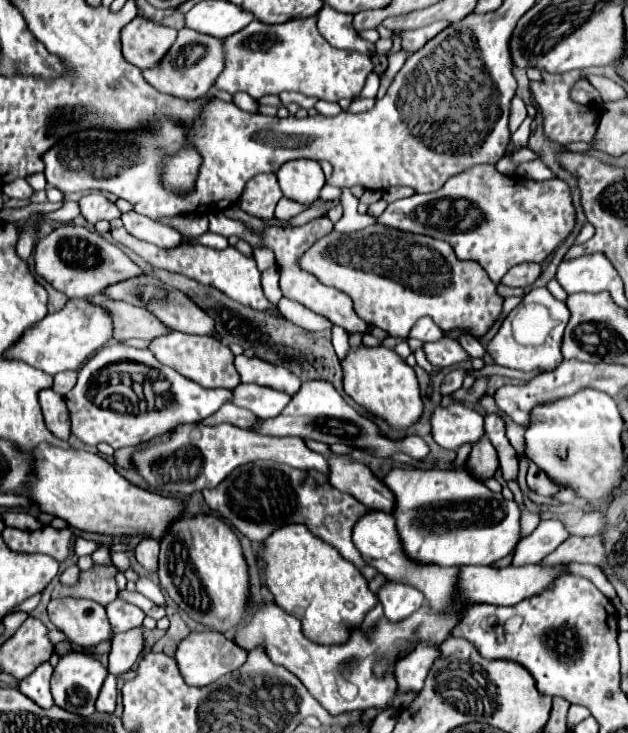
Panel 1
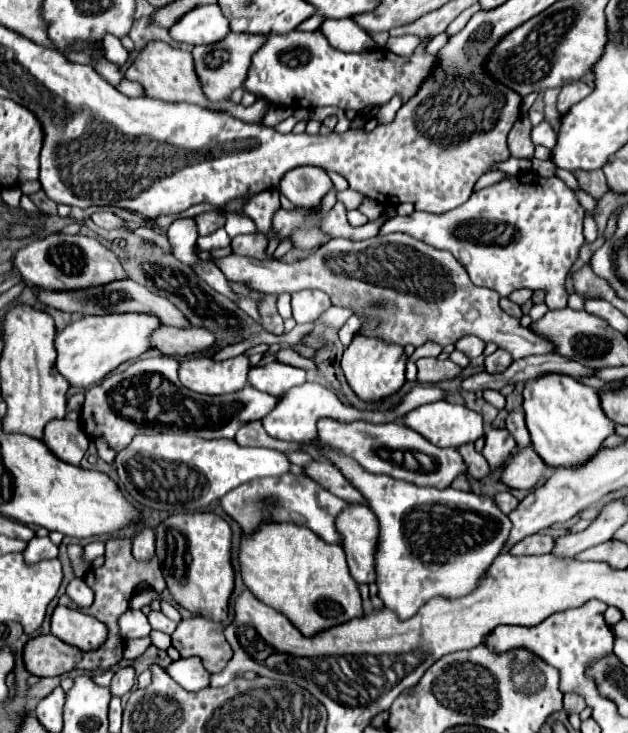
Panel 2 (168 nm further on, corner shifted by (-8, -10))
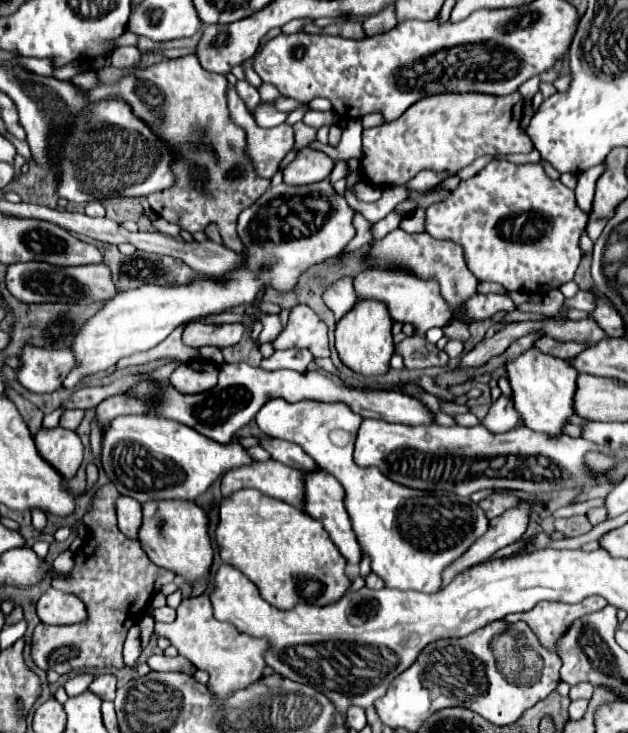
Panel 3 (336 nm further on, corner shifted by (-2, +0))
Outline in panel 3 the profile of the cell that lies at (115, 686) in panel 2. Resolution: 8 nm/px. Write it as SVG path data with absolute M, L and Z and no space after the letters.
M100 674L92 684L90 690L98 694L102 700L114 700L116 694L116 676L114 674Z

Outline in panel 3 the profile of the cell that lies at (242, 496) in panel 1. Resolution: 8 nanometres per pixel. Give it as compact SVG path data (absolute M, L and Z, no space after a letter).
M276 460L254 462L250 468L236 468L222 476L222 498L228 498L242 488L254 488L304 510L304 484L306 476L296 468Z

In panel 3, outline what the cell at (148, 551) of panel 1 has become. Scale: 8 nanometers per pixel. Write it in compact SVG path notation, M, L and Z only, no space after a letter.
M122 496L116 504L118 508L118 528L124 536L138 540L138 532L142 526L142 508L134 498Z

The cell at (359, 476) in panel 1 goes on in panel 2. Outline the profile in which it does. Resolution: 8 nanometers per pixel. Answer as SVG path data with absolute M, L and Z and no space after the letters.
M314 460L308 466L304 466L304 474L308 478L312 478L314 482L318 482L322 488L326 488L328 492L332 492L334 496L352 502L352 504L364 504L362 494L326 460Z

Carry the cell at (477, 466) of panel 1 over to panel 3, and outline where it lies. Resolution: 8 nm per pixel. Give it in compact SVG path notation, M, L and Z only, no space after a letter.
M500 396L488 410L486 418L482 420L482 424L486 426L486 430L490 432L508 432L512 428L518 426L518 414L514 412L514 404L510 398Z

